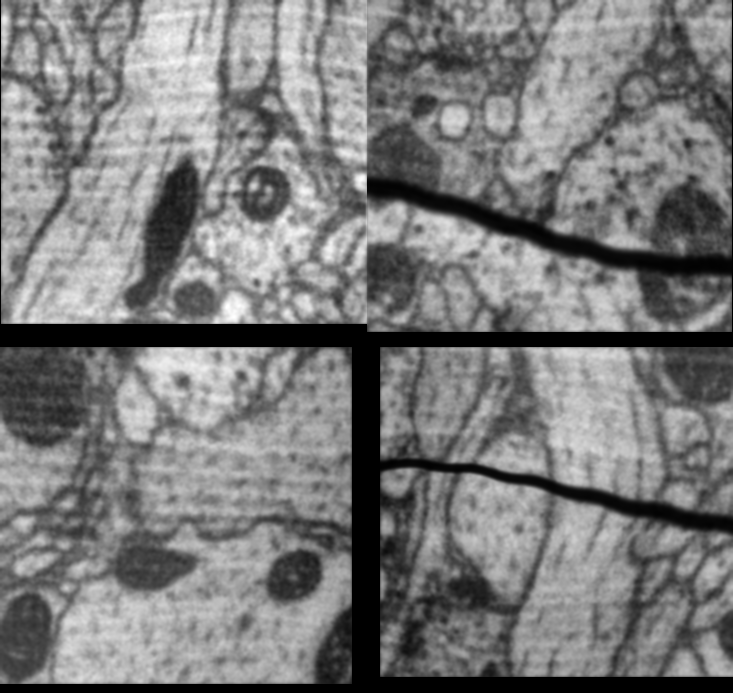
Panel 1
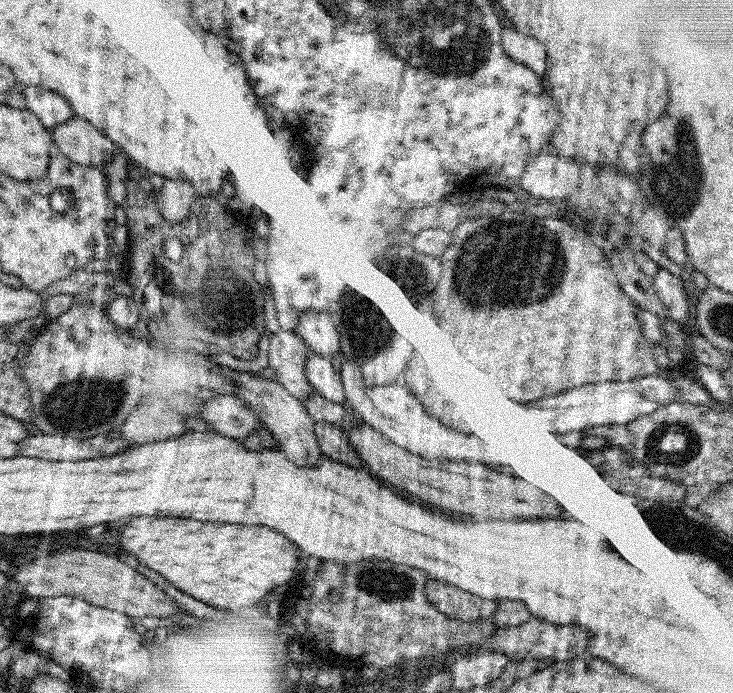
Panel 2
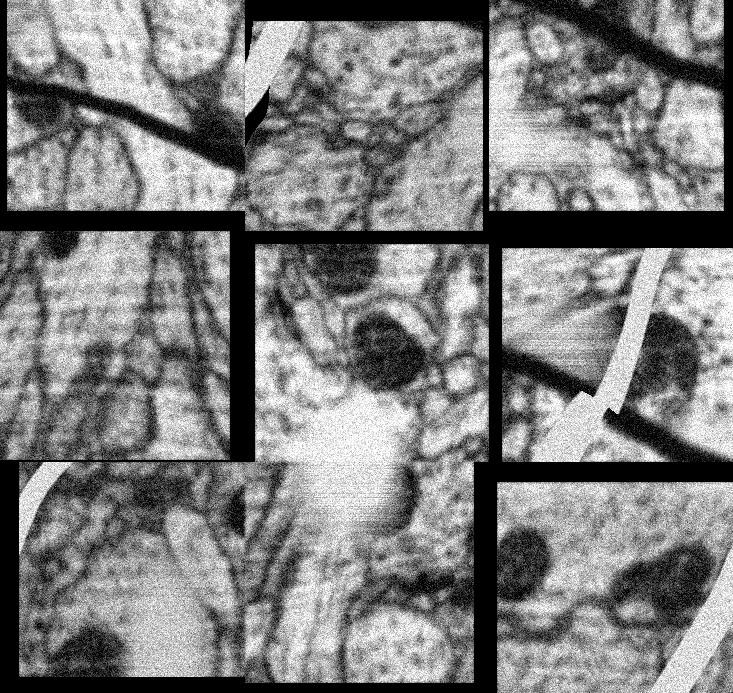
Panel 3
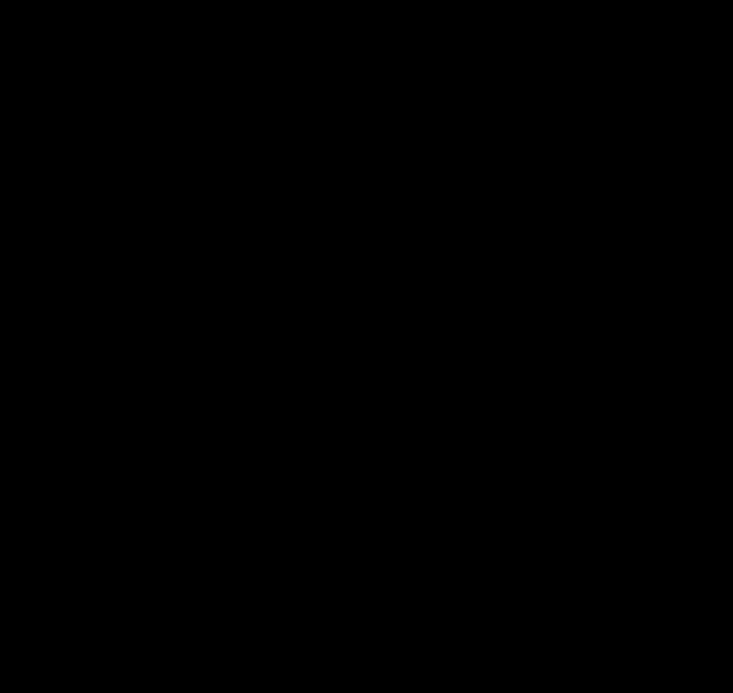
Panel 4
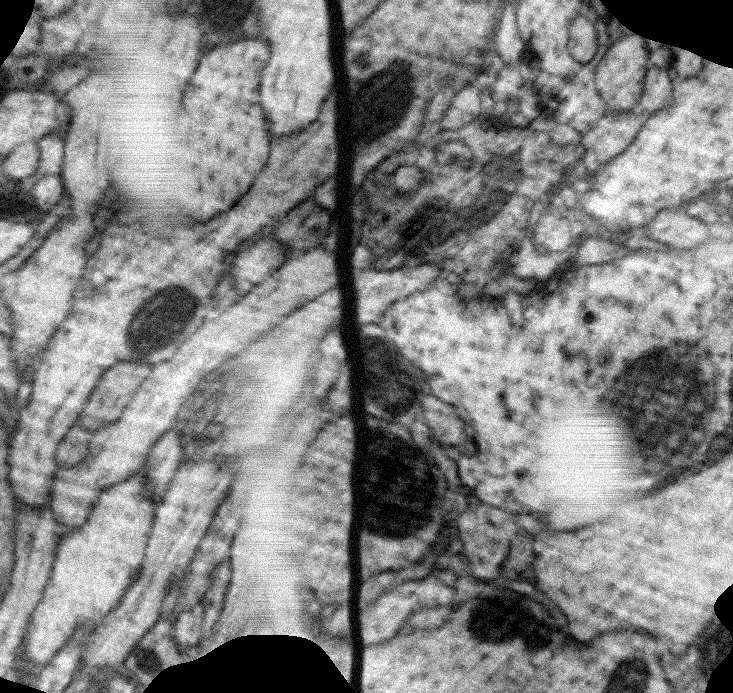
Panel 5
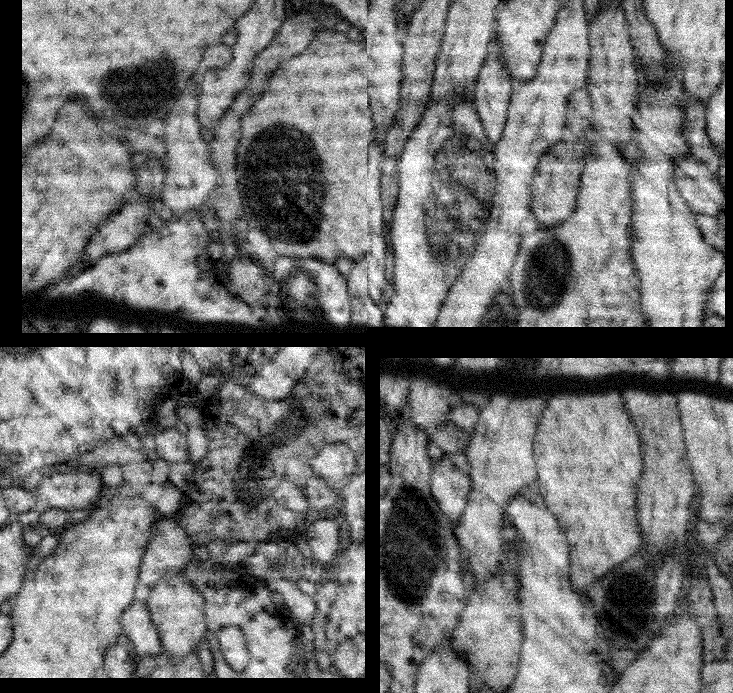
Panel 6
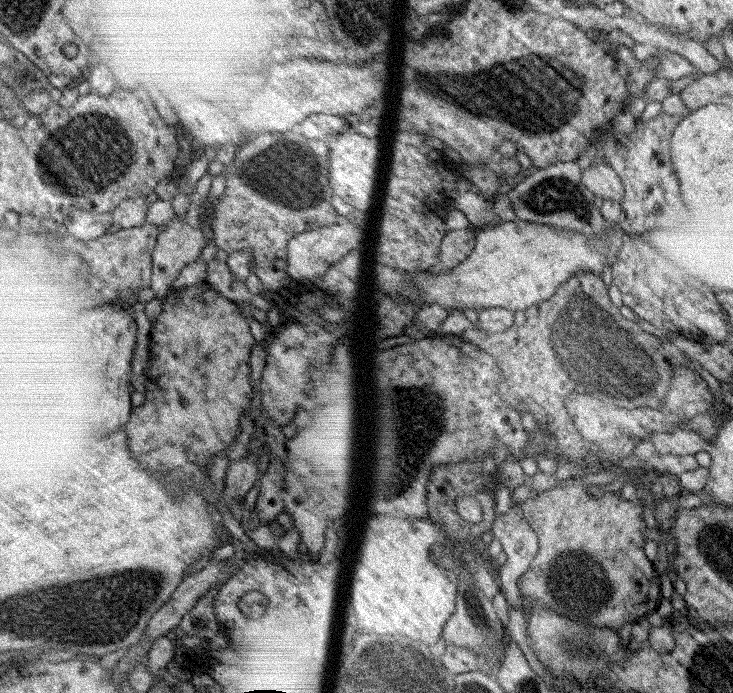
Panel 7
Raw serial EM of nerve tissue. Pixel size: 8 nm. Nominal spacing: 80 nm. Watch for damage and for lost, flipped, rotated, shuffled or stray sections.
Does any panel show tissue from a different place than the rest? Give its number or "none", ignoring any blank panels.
7

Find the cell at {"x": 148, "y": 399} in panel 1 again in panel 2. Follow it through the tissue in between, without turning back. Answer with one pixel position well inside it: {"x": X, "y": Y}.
{"x": 547, "y": 177}

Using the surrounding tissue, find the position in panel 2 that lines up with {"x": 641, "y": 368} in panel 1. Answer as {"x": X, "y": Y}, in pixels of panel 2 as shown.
{"x": 79, "y": 453}

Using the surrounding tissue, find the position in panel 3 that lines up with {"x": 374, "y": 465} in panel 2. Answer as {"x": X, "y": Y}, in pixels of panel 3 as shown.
{"x": 249, "y": 546}

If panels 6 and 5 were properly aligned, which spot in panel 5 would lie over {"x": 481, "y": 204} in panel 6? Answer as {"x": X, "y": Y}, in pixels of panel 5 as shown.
{"x": 200, "y": 392}

